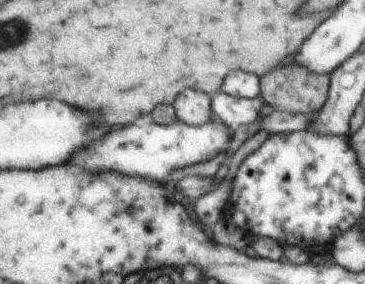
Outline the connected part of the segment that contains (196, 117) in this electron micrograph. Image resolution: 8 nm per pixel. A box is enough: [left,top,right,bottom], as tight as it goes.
[172,90,213,126]

